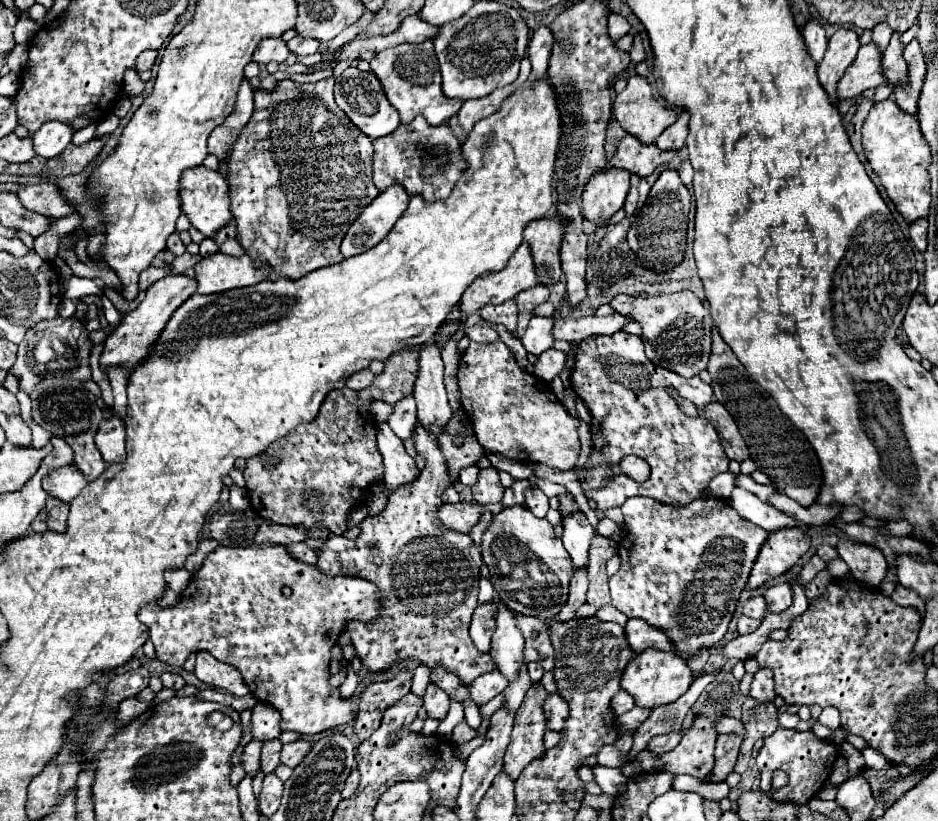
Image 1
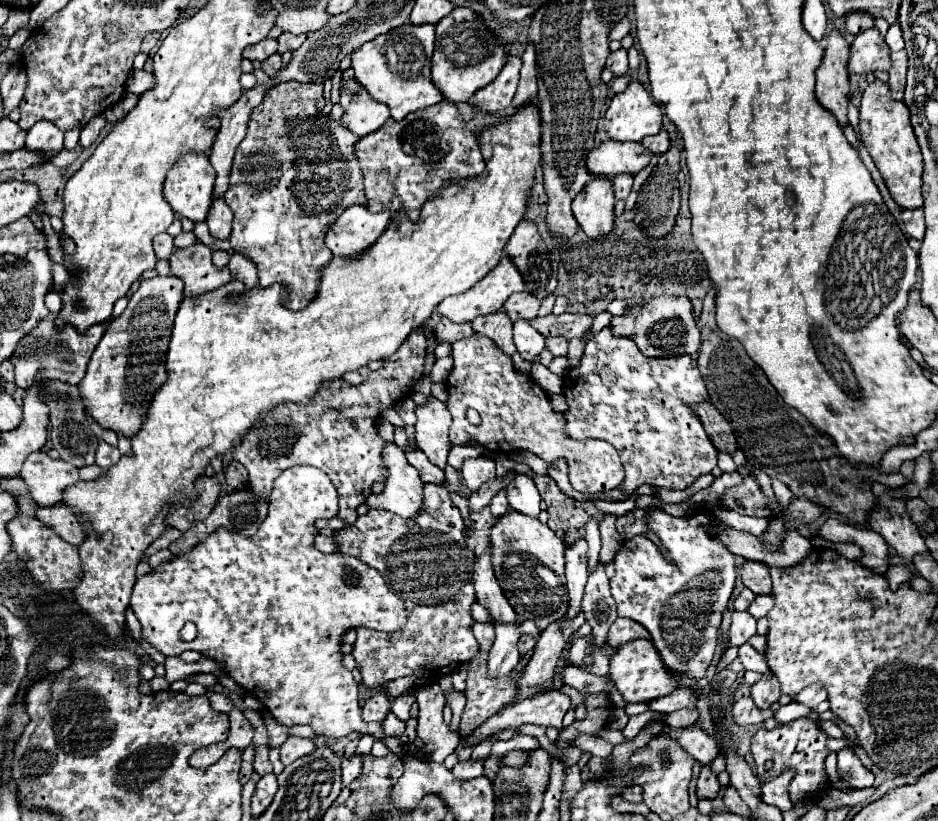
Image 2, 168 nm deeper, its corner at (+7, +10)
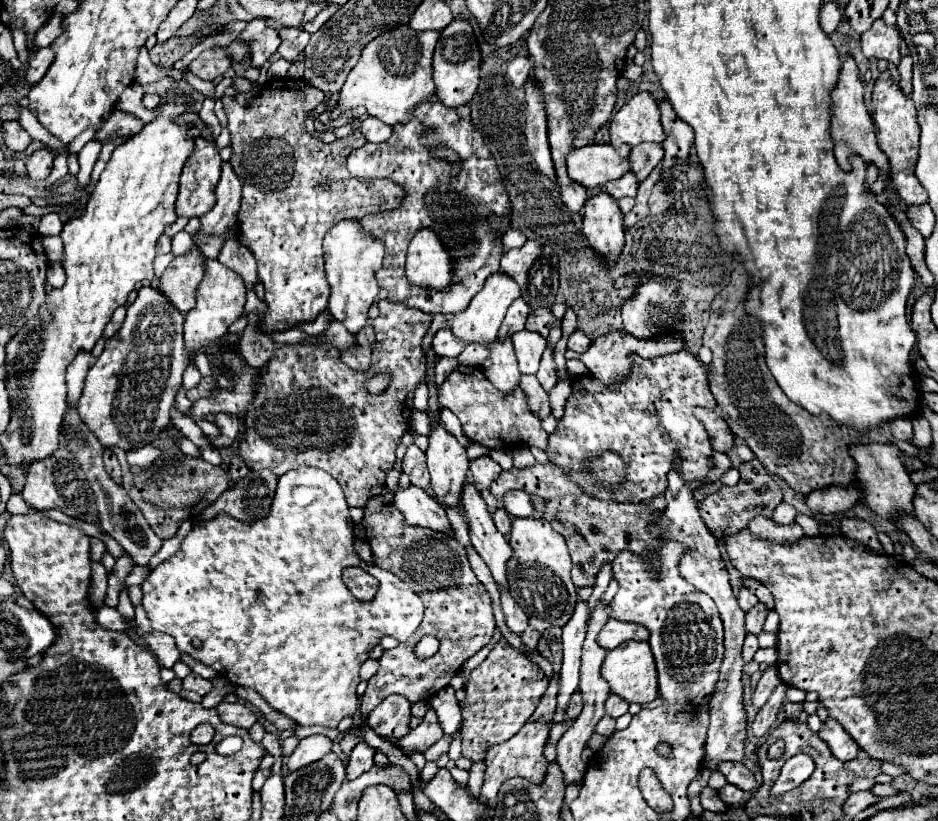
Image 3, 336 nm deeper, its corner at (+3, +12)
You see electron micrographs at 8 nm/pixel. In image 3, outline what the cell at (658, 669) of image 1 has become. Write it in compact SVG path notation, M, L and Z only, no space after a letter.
M624 642L622 646L610 650L604 660L604 668L600 670L604 680L608 680L610 692L624 698L628 704L648 704L658 698L658 680L656 680L656 664L652 660L652 652L648 642Z

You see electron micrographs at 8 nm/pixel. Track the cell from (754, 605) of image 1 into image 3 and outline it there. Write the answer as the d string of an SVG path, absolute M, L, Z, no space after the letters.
M740 588L740 592L738 592L738 604L740 604L740 608L744 610L744 612L748 612L754 604L758 602L758 598L748 590L748 588Z

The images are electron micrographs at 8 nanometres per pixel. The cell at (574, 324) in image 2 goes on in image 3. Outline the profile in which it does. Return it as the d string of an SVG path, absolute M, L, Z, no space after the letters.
M536 308L528 314L528 320L526 320L526 328L532 330L532 332L538 332L540 336L548 338L548 332L554 328L554 326L560 326L560 320L554 318L554 314L550 312L550 308Z

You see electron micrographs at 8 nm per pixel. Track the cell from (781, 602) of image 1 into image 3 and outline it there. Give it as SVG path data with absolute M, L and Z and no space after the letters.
M758 602L748 614L746 614L746 634L760 634L762 632L762 626L764 626L764 620L766 620L766 616L768 616L768 608L762 604L762 602Z

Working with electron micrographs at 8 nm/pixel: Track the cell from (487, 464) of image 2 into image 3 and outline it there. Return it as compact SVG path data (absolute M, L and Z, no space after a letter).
M482 456L470 462L470 472L478 488L488 488L500 476L502 468L490 456Z

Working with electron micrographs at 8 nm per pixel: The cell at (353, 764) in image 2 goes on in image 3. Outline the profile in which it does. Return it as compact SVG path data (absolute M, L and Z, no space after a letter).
M360 742L354 750L352 750L352 756L348 760L348 768L346 768L346 778L348 780L354 780L358 778L360 774L368 772L372 766L374 766L374 754L376 750L366 744L366 742Z

